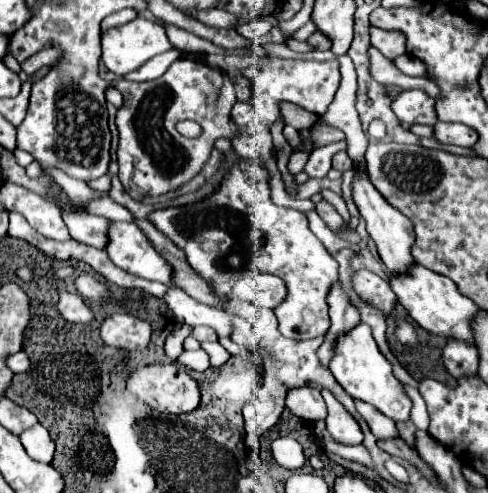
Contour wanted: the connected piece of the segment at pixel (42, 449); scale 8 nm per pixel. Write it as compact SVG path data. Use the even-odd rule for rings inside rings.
M36 423L34 427L26 429L22 435L20 435L20 441L26 449L26 453L36 459L36 461L42 461L42 463L50 463L52 461L52 455L54 455L54 443L48 435L48 431Z

